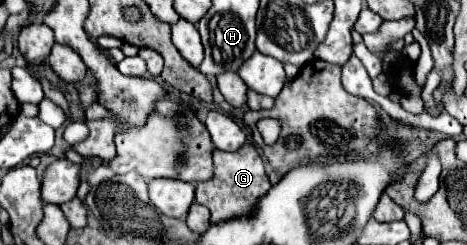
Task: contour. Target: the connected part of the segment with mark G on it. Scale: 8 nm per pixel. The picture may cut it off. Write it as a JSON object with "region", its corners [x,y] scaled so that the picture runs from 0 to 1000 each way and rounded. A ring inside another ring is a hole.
{"region":[[[520,588],[503,620],[456,620],[456,661],[460,661],[460,710],[456,735],[426,743],[418,776],[418,824],[443,841],[452,857],[452,906],[465,914],[473,898],[490,898],[503,882],[525,882],[537,873],[550,816],[580,767],[576,727],[563,686],[563,653],[550,629],[546,596]]]}

